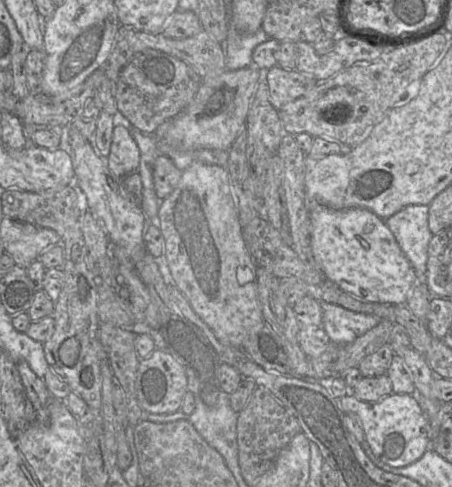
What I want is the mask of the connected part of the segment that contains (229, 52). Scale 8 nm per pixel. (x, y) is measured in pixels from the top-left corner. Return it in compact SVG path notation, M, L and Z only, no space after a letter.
M229 26L228 36L224 47L225 68L230 71L253 66L252 54L254 49L270 37L259 29L253 34L242 34Z

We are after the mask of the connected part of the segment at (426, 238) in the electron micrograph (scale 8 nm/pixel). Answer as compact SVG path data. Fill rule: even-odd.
M408 205L385 220L401 250L413 266L418 283L427 284L428 246L433 233L429 229L429 205Z

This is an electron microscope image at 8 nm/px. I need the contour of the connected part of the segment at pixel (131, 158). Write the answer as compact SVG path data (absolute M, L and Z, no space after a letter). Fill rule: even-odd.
M118 122L113 130L108 168L116 179L138 172L140 166L140 150L129 126Z

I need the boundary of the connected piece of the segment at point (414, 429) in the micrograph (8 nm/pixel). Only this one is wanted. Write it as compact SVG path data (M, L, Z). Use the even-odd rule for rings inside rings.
M392 393L378 401L362 401L352 394L339 399L341 410L355 413L362 422L365 440L373 454L385 464L403 467L420 459L430 448L430 423L417 394Z

